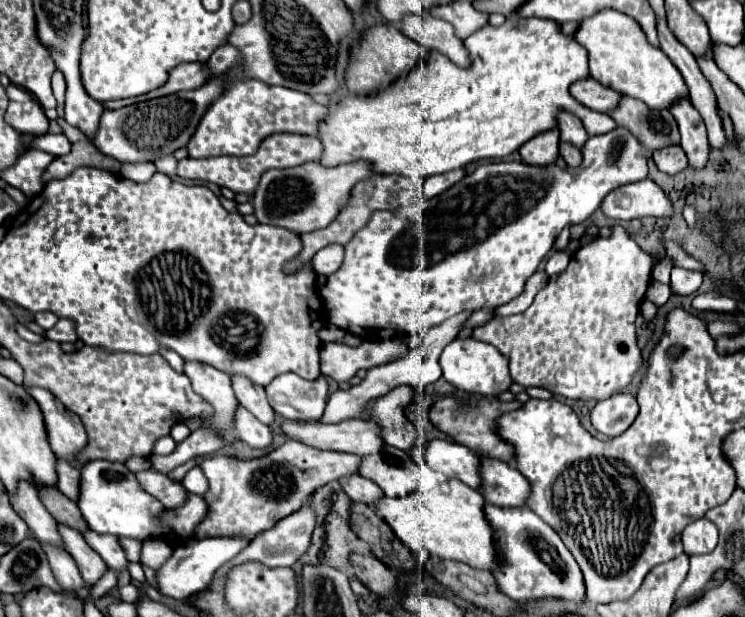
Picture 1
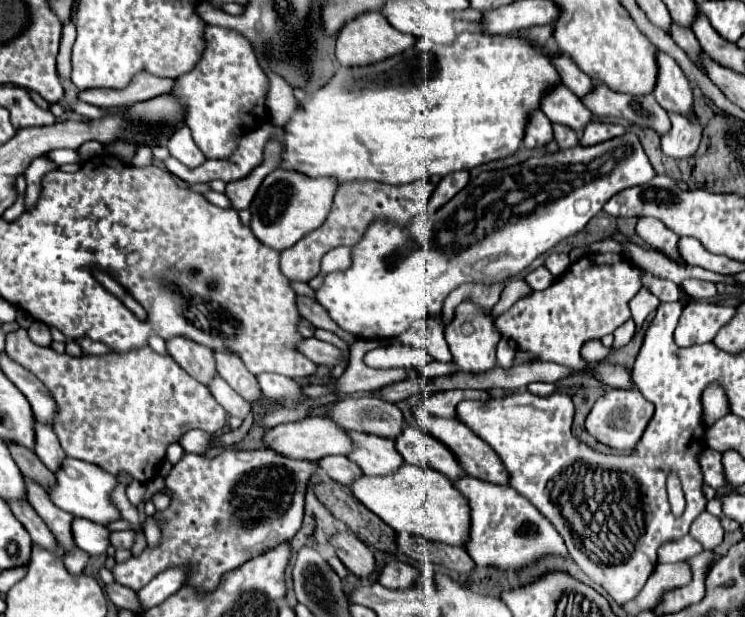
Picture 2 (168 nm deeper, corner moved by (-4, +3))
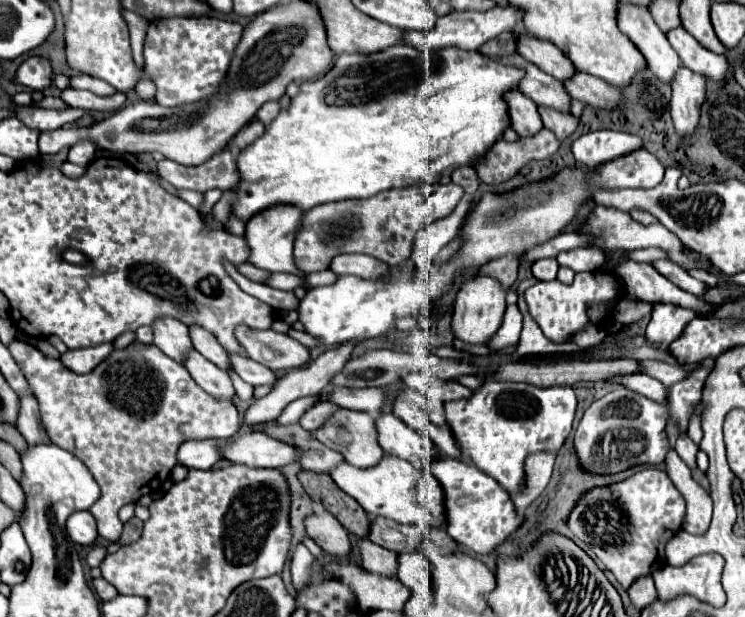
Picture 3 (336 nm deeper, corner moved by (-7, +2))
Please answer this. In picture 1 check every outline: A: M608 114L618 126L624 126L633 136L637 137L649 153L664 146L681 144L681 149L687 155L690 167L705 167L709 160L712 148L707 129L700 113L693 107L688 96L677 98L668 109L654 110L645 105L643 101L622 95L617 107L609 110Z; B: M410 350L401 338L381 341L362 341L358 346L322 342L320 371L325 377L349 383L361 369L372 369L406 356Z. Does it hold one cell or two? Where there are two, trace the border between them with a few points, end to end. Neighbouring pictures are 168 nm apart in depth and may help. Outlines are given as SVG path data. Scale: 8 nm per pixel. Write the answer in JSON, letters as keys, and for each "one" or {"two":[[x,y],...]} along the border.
{"A":{"two":[[667,110],[672,114],[676,122],[680,143]]},"B":"one"}

